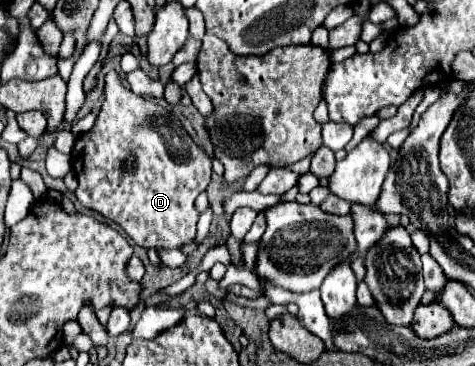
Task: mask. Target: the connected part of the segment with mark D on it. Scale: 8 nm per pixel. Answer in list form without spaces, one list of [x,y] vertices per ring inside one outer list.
[[[112,71],[106,75],[106,89],[104,89],[104,103],[102,103],[102,109],[98,113],[98,121],[96,125],[82,133],[78,139],[76,139],[76,145],[74,145],[74,153],[72,153],[72,171],[76,173],[76,179],[78,179],[78,189],[76,189],[76,197],[78,201],[86,207],[86,209],[94,209],[98,211],[100,215],[104,215],[106,219],[114,221],[116,225],[120,225],[132,239],[134,243],[138,243],[140,247],[144,249],[158,249],[158,247],[164,247],[164,249],[180,249],[184,243],[192,243],[194,241],[194,235],[196,235],[196,221],[198,221],[198,211],[194,209],[194,201],[196,197],[206,191],[208,183],[210,183],[210,175],[212,175],[212,159],[210,155],[192,141],[192,137],[186,133],[186,129],[182,127],[180,119],[174,117],[168,109],[164,109],[162,105],[154,103],[154,101],[146,101],[138,95],[134,95],[130,89],[126,89],[120,81],[120,77]]]

